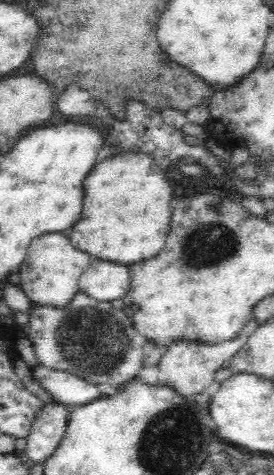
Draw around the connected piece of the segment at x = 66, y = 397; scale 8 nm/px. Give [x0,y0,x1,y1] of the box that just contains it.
[32,365,105,409]

